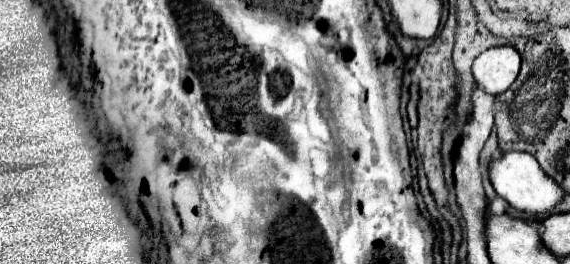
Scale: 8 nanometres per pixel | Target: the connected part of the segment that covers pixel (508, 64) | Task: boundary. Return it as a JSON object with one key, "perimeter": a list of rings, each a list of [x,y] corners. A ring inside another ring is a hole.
{"perimeter":[[[510,45],[492,47],[480,53],[472,65],[476,85],[494,97],[504,93],[516,81],[518,71],[520,55]]]}

